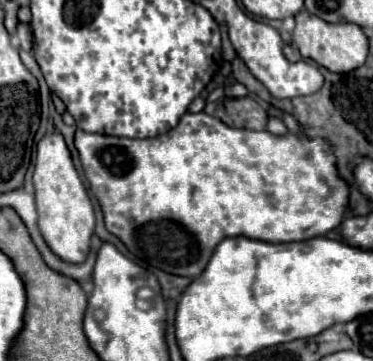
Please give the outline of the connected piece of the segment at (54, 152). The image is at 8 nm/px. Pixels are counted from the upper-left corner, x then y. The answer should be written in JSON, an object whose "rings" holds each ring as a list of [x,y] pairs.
{"rings":[[[52,127],[40,141],[36,151],[34,167],[34,189],[36,189],[36,211],[38,229],[48,243],[48,247],[64,261],[80,263],[90,251],[90,237],[94,233],[94,209],[84,183],[72,163],[72,155],[62,133]]]}

